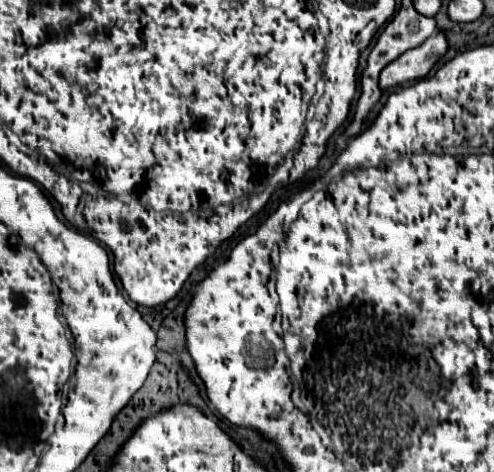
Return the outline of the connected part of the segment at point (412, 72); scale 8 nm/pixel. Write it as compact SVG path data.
M436 31L434 37L426 39L420 47L410 49L380 73L380 87L388 89L406 81L424 79L436 61L448 53L448 37L444 31Z

